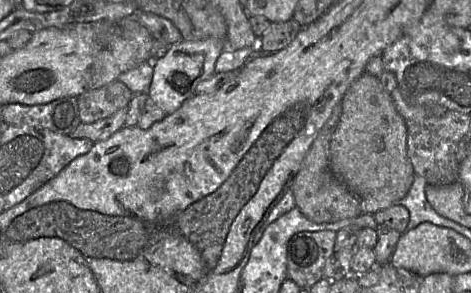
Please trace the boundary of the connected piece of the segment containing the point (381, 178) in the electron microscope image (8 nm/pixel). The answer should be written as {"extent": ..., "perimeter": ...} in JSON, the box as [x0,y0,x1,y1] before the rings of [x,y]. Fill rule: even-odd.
{"extent":[329,71,415,213],"perimeter":[[[366,71],[348,88],[342,100],[342,114],[330,141],[329,166],[332,173],[360,200],[362,213],[387,209],[406,196],[415,177],[407,153],[408,127],[380,78]]]}

